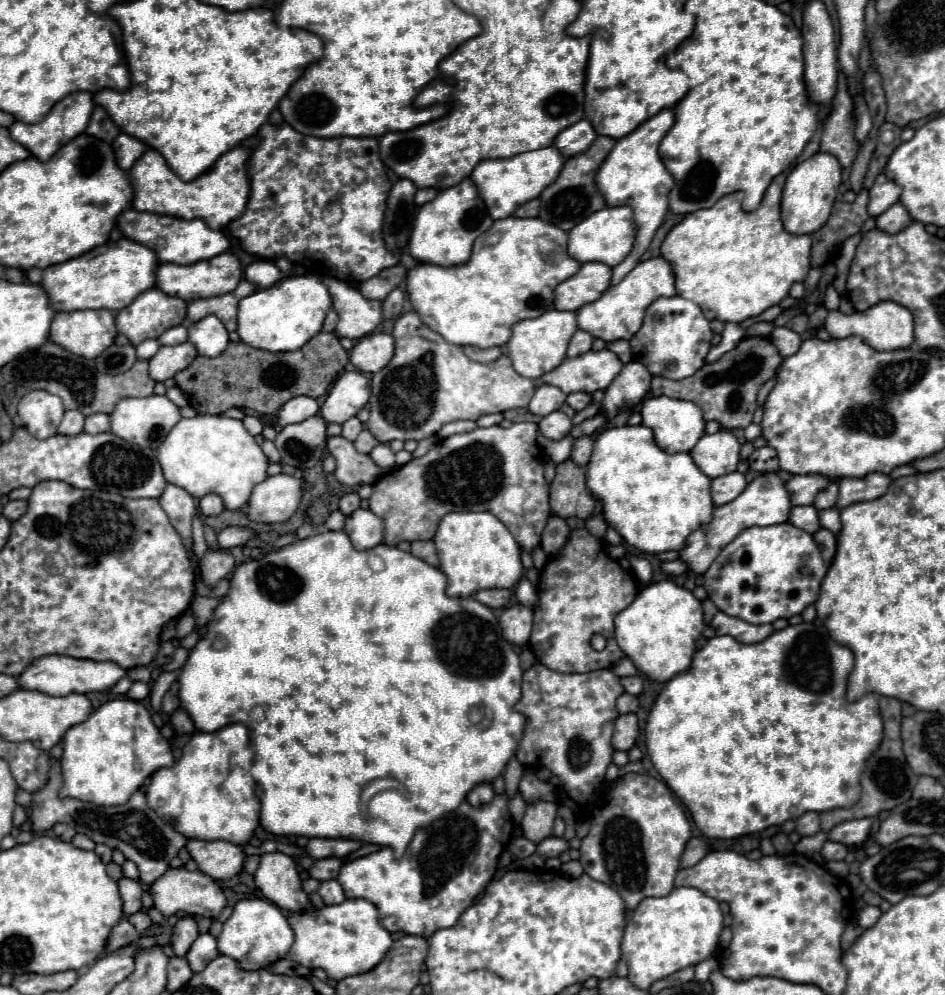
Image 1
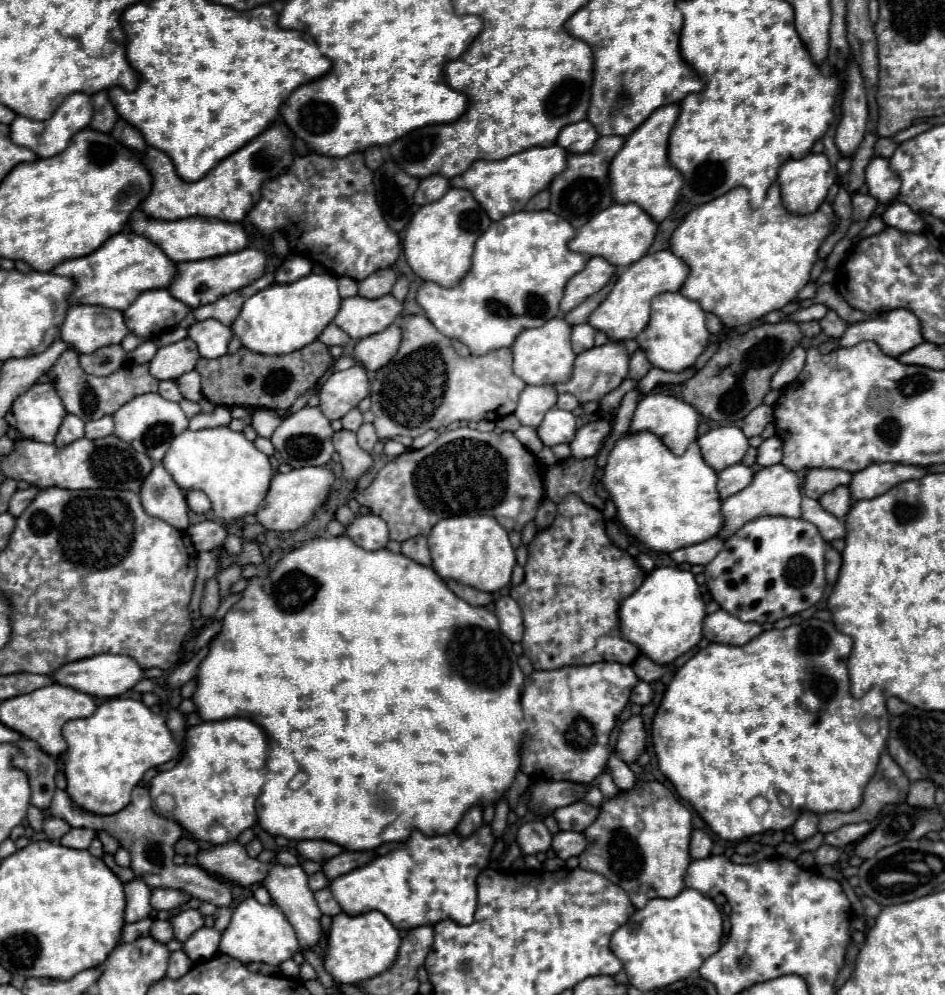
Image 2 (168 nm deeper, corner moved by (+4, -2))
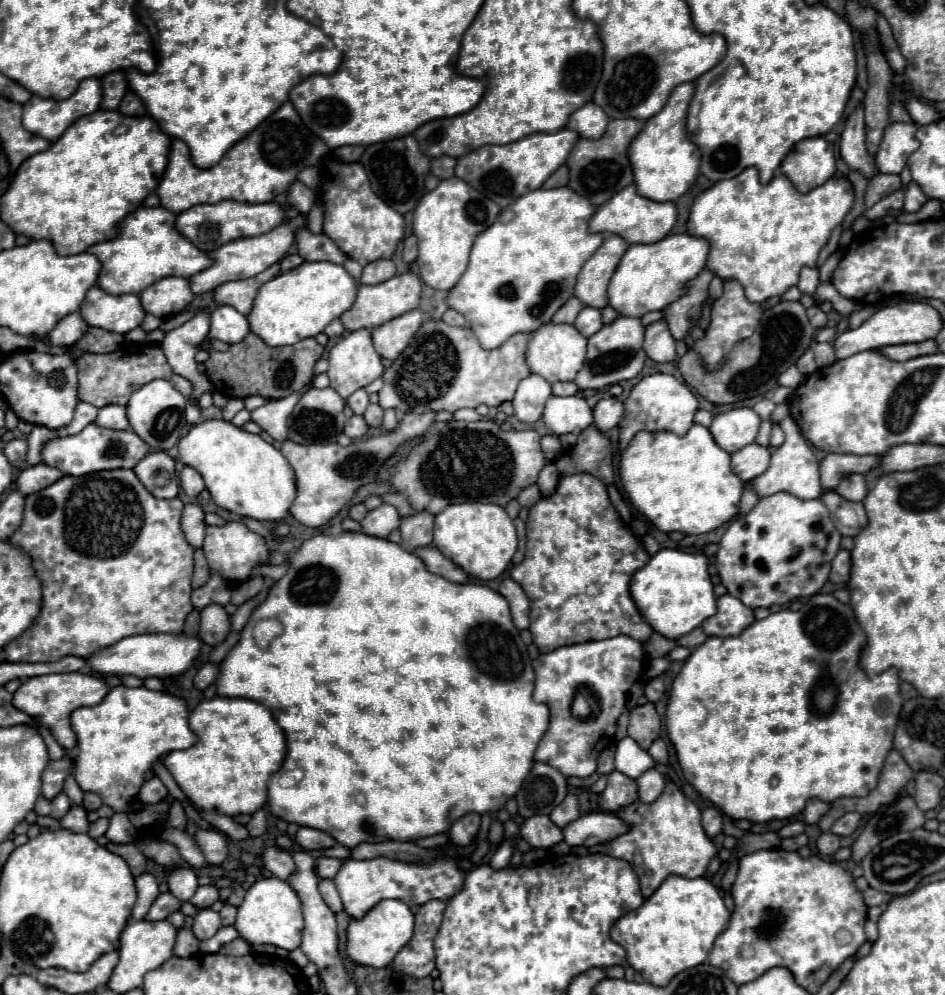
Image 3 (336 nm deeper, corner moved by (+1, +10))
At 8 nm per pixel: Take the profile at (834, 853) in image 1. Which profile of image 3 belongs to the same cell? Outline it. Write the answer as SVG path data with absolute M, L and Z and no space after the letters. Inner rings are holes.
M821 833L821 837L817 839L817 851L825 857L835 855L839 849L839 837L833 833Z

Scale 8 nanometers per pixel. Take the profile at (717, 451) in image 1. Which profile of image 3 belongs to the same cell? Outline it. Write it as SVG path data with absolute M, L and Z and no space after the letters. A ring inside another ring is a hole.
M741 407L715 415L709 429L715 441L719 441L723 449L727 449L727 453L735 453L755 441L759 425L759 415L753 409Z

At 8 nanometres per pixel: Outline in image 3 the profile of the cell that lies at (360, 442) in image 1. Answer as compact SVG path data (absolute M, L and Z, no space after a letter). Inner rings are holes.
M369 405L367 411L363 413L363 417L365 417L369 427L379 427L381 419L383 419L383 409L379 405Z

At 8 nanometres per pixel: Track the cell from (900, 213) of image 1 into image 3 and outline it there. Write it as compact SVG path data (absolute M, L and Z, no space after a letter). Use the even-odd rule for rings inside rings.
M909 183L907 191L905 191L905 211L915 213L915 211L919 211L923 207L925 201L927 201L927 197L921 191L921 187L917 183Z

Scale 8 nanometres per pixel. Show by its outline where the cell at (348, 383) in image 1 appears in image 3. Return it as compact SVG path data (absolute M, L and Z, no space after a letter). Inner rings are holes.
M369 329L353 331L337 341L329 353L327 375L331 379L331 389L343 399L383 375L381 357L373 349Z

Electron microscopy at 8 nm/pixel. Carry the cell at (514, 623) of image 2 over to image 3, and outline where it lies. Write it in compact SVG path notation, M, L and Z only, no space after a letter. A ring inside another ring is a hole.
M507 577L499 585L499 593L509 601L511 617L515 621L515 627L517 629L527 629L529 627L529 601L527 601L527 595L523 593L523 589Z

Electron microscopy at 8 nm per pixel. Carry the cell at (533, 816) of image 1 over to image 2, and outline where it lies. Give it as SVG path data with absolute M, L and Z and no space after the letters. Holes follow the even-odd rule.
M530 821L518 829L518 845L524 855L548 851L552 847L552 833L542 821Z

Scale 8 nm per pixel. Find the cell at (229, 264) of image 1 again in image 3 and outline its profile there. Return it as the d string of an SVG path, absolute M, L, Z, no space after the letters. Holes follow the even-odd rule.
M303 215L295 217L289 223L283 223L275 229L271 229L269 233L263 233L263 235L257 235L257 237L235 239L235 241L229 241L229 243L217 247L215 251L211 251L211 257L215 257L215 265L211 265L211 269L203 269L203 273L195 273L195 277L189 279L191 291L195 295L201 295L201 293L213 291L215 287L219 287L223 283L249 279L249 277L259 275L261 271L265 271L267 267L271 267L273 263L281 261L287 255L287 251L291 249L293 241L295 241L295 229L301 227L301 225L303 225Z

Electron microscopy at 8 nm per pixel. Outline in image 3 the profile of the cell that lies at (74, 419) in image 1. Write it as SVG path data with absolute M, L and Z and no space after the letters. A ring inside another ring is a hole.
M79 401L77 407L75 407L75 417L73 417L73 421L71 421L67 427L57 429L55 435L59 435L59 437L67 437L67 435L75 435L75 433L79 433L83 427L87 427L89 423L95 421L97 411L99 411L99 409L97 409L95 405Z

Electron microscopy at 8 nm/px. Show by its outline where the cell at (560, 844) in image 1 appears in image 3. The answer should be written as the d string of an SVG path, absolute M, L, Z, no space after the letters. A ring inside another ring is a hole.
M587 813L563 827L563 837L569 847L593 847L625 833L625 823L611 813Z

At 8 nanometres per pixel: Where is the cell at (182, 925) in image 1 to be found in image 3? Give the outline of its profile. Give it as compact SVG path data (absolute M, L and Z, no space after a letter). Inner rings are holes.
M205 885L205 887L199 887L197 893L195 893L189 901L191 901L197 909L207 909L207 907L211 907L211 905L217 901L217 897L219 897L217 887Z

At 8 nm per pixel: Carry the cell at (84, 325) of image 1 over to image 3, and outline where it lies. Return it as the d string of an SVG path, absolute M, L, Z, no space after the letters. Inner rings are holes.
M91 287L79 307L83 321L89 327L101 327L115 333L129 333L145 317L137 295L109 295L99 287Z

